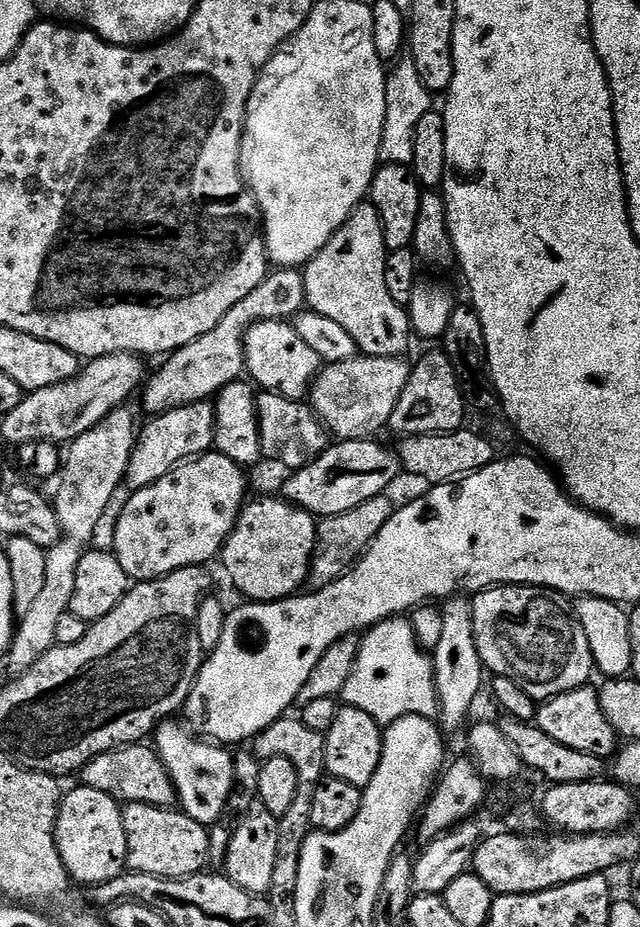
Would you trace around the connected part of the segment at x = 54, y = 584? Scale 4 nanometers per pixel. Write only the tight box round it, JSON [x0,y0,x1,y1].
[6,406,138,674]

